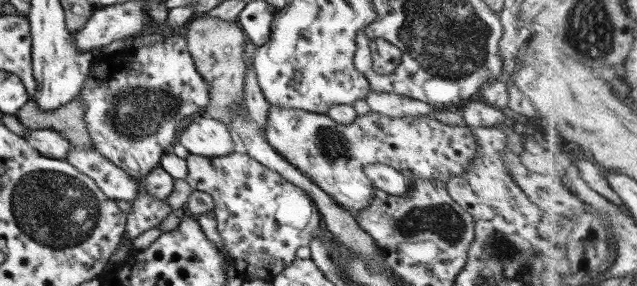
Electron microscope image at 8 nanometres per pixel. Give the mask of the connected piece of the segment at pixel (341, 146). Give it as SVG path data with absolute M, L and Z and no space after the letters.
M269 105L264 138L279 156L300 170L315 186L326 192L353 217L374 197L374 186L362 172L366 164L390 166L408 179L426 178L447 184L450 178L465 174L469 170L470 162L478 156L476 153L478 144L472 127L443 124L429 115L405 115L401 118L393 118L369 111L364 115L356 114L349 124L341 126L326 114Z

